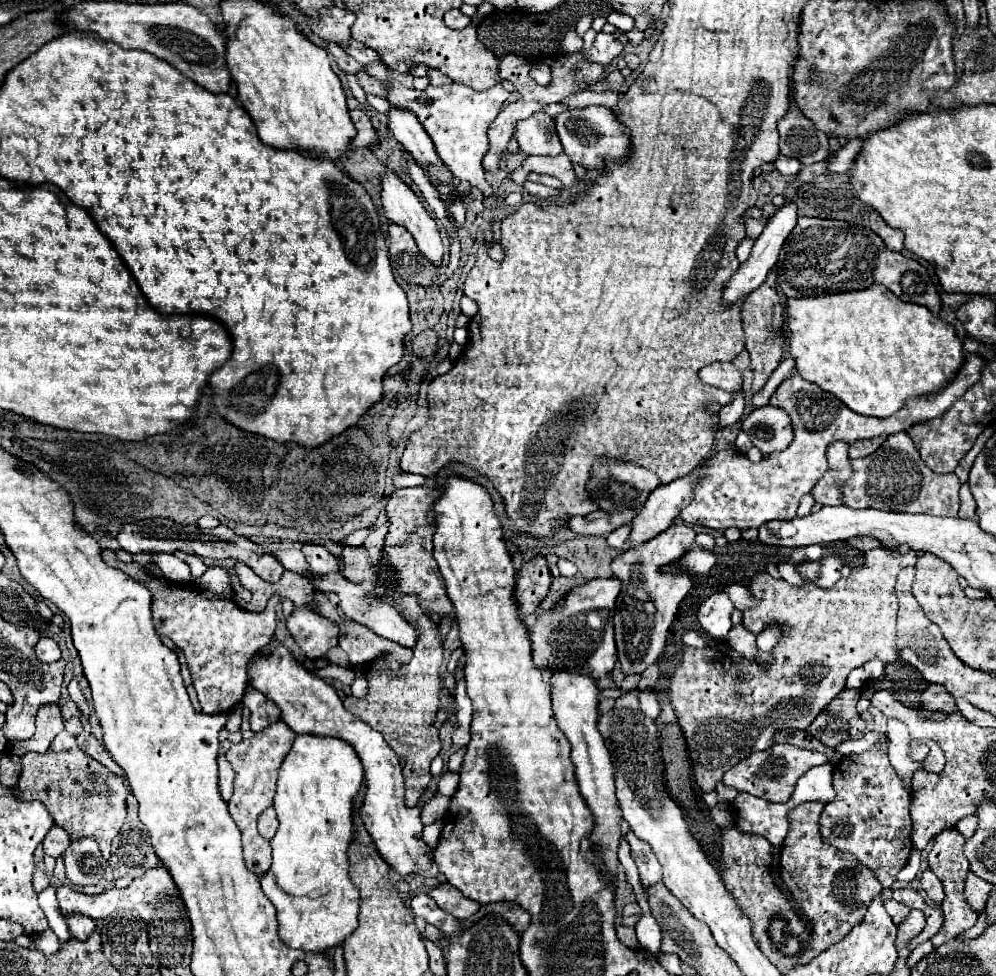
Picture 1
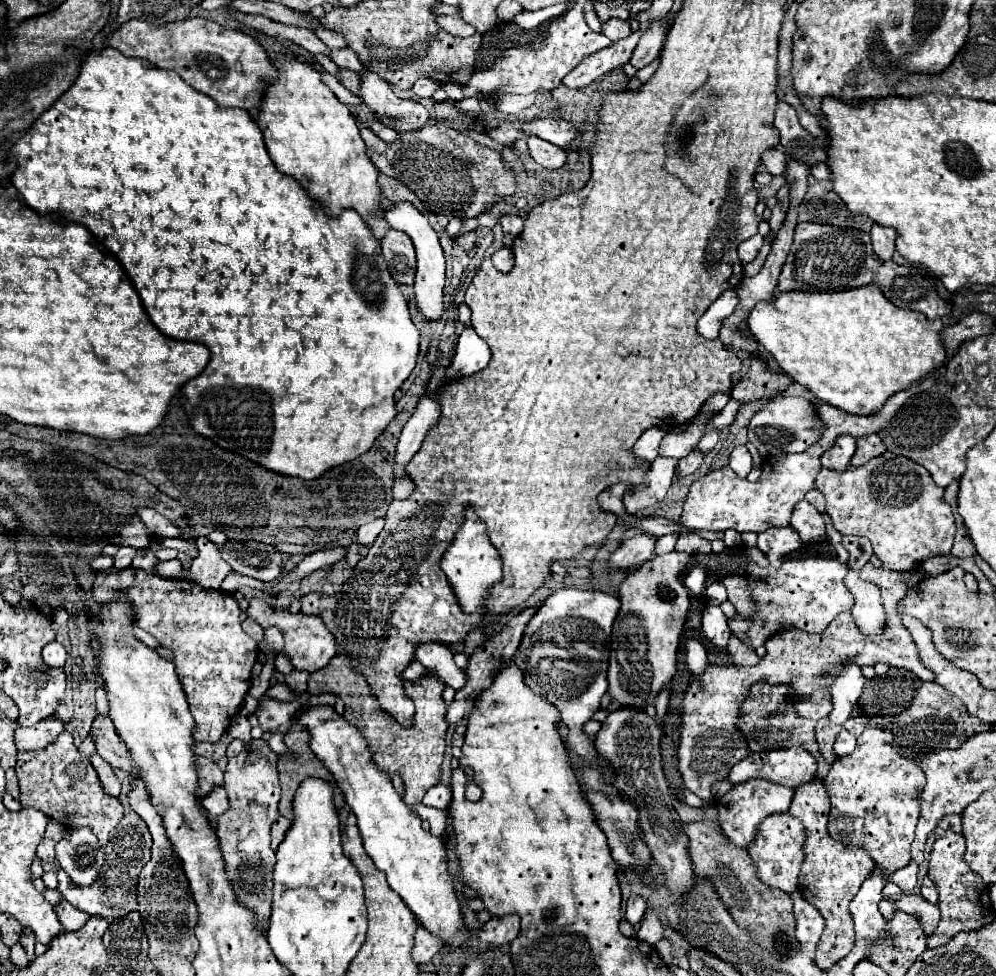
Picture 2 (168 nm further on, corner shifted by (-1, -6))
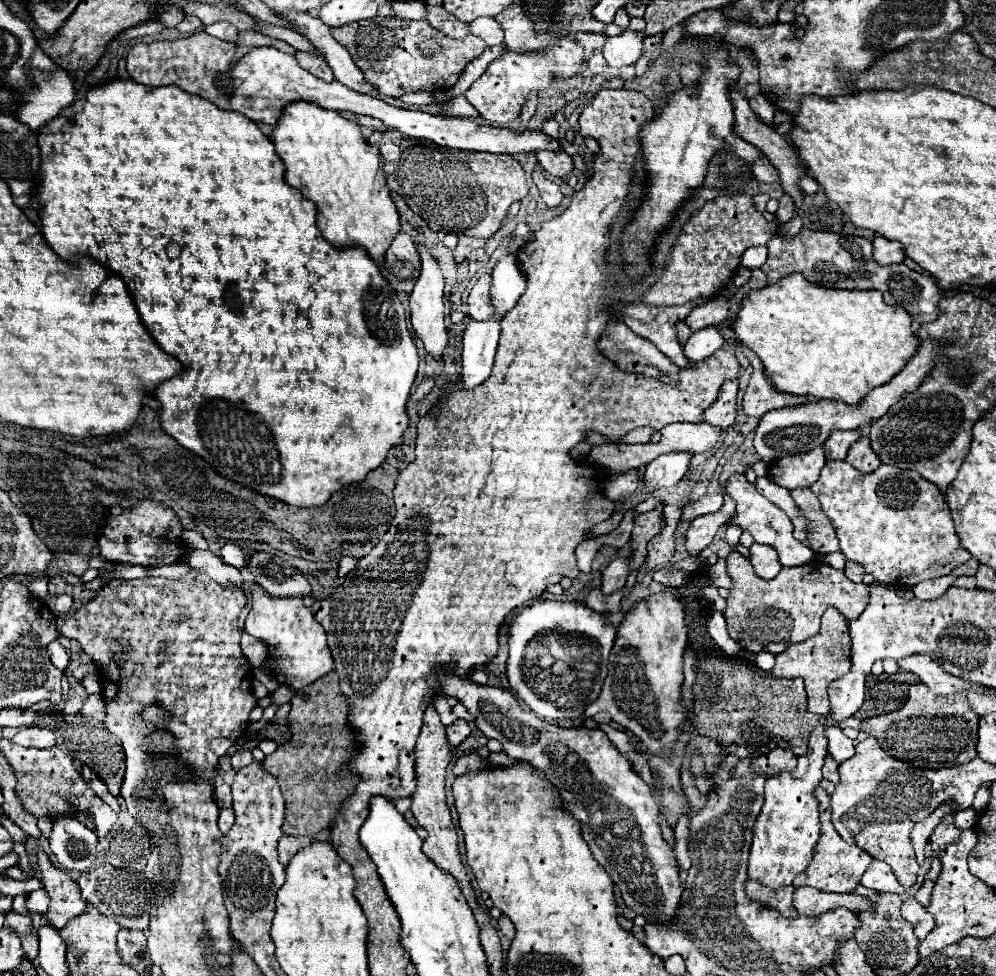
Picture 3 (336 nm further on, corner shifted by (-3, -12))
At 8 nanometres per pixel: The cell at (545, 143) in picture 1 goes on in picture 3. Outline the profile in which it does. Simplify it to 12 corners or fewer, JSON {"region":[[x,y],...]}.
{"region":[[539,151],[537,161],[553,177],[573,171],[565,151]]}

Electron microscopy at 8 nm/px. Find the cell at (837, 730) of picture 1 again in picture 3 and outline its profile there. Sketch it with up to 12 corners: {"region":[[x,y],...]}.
{"region":[[831,757],[825,759],[823,777],[831,783],[839,783],[837,765]]}

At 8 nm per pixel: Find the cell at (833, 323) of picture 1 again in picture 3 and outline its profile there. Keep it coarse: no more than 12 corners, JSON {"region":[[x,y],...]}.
{"region":[[801,273],[731,329],[779,393],[849,405],[919,347],[879,291]]}

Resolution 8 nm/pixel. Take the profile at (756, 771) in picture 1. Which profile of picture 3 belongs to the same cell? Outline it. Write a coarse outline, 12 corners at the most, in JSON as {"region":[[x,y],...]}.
{"region":[[775,749],[753,761],[757,773],[769,777],[791,771],[797,757]]}

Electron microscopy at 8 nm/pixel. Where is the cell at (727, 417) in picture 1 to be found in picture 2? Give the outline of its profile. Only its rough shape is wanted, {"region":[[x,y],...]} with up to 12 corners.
{"region":[[693,450],[679,460],[675,478],[694,473],[705,454]]}

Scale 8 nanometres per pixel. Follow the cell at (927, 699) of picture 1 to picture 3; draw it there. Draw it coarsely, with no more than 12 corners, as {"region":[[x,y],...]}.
{"region":[[911,685],[899,709],[861,721],[919,769],[975,759],[965,693]]}

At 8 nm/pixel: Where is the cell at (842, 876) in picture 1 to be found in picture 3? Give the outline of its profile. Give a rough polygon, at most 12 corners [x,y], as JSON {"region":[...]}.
{"region":[[821,787],[821,839],[793,887],[851,893],[873,857],[841,839]]}

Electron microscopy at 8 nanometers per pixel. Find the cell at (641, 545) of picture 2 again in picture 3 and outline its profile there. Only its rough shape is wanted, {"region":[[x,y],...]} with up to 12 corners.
{"region":[[615,559],[601,577],[603,595],[621,591],[629,575],[627,559]]}

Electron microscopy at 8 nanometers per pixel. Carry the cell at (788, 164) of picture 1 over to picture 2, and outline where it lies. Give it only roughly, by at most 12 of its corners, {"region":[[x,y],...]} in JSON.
{"region":[[781,149],[763,153],[771,175],[785,175],[787,157]]}

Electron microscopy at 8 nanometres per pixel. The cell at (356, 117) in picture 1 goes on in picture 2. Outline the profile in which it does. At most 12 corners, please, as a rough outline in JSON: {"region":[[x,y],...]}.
{"region":[[443,123],[393,145],[371,163],[435,213],[475,217],[517,189],[497,151]]}

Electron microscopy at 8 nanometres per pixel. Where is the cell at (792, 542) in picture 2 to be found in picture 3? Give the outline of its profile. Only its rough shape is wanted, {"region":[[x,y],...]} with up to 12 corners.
{"region":[[753,543],[749,561],[761,579],[773,579],[779,571],[777,553]]}

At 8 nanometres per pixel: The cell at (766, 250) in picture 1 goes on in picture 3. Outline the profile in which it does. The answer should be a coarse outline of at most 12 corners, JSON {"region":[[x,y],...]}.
{"region":[[715,327],[689,337],[683,355],[689,361],[711,357],[725,343]]}

